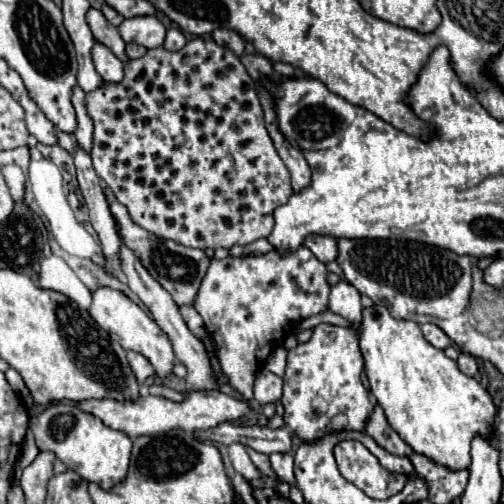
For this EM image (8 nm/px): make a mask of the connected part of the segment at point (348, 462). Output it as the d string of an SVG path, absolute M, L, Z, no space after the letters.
M358 440L338 442L334 446L334 458L340 474L370 498L388 498L404 486L406 476L392 474L382 468L378 458Z

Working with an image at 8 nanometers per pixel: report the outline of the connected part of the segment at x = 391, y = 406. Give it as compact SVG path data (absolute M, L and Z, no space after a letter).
M374 304L370 308L364 308L358 340L360 340L358 344L360 344L362 358L364 358L364 372L370 380L372 394L376 396L376 402L384 408L388 422L400 434L400 438L406 444L410 444L414 452L424 454L432 458L434 462L444 464L446 468L452 468L452 470L468 468L472 438L476 434L488 436L488 432L492 432L494 418L496 418L496 408L492 404L492 398L482 388L482 384L462 374L454 360L450 360L442 350L434 348L424 338L416 322L392 318L384 304Z

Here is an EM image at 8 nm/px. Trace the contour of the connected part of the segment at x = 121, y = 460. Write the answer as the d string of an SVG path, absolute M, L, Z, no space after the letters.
M64 402L52 408L46 408L42 414L30 420L30 430L36 436L36 444L40 450L48 448L54 452L68 470L80 474L88 482L96 482L102 488L108 484L116 484L116 480L124 480L130 462L132 440L124 436L124 432L116 432L104 422L84 410L80 410L72 402Z

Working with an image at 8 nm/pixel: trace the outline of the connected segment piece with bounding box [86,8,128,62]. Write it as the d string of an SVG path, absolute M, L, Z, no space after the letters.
M90 8L86 12L86 22L88 22L88 26L90 26L96 40L100 40L104 46L108 46L122 62L128 62L128 58L124 56L124 40L122 40L122 36L118 34L118 30L112 24L108 24L108 20L104 18L104 14L100 10Z

